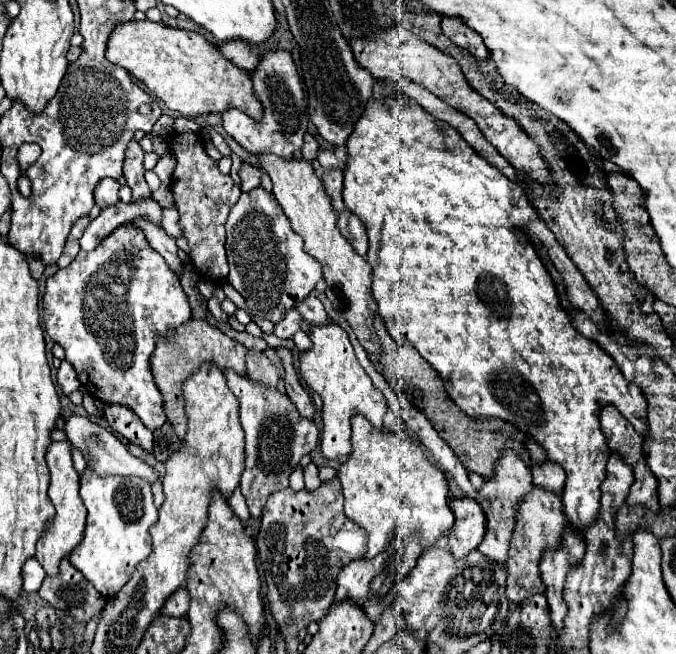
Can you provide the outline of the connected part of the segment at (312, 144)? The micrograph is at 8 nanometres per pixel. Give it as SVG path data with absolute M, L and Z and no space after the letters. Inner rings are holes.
M306 134L302 148L294 156L300 158L300 160L310 160L312 162L316 158L316 154L318 154L318 142L316 142L316 138L312 134Z

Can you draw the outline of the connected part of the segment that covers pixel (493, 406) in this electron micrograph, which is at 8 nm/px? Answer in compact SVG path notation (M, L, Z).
M386 96L386 98L372 98L372 102L366 104L364 114L358 118L348 144L346 144L346 168L344 168L344 188L342 188L342 198L346 208L356 214L366 232L368 232L368 254L366 260L372 266L372 296L378 302L378 312L382 318L388 333L396 344L410 344L414 346L420 356L438 372L438 376L446 382L446 394L452 398L452 402L466 412L470 418L484 418L484 416L494 416L502 418L506 422L512 422L518 426L522 432L528 432L530 436L536 438L546 448L548 460L560 464L566 472L566 486L562 494L564 502L564 512L566 518L576 530L586 530L592 520L598 516L600 508L600 484L606 478L606 460L610 454L606 436L600 426L600 410L602 406L614 404L626 412L626 418L632 420L634 428L644 434L646 432L646 398L640 390L640 386L628 382L612 356L604 352L596 342L584 338L580 332L574 330L570 322L570 314L560 306L560 296L556 292L556 284L540 260L538 248L528 242L530 238L526 232L536 234L540 238L540 244L544 250L562 250L562 246L556 242L552 232L548 232L546 224L538 218L538 212L530 206L524 188L518 182L508 180L504 174L500 174L494 166L490 166L484 158L480 158L466 142L464 138L446 122L440 122L438 118L432 118L420 104L406 96Z

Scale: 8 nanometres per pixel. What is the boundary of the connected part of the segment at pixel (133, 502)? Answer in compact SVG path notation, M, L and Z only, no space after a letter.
M86 468L80 474L80 498L88 510L86 530L68 560L104 598L112 598L130 580L136 564L152 552L148 528L156 522L158 510L152 502L150 484L136 476L98 476Z

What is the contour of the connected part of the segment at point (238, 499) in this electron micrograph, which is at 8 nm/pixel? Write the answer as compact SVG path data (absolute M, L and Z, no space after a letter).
M236 488L236 490L232 492L232 496L228 498L228 504L230 504L230 508L240 516L240 520L246 524L246 522L248 522L248 518L250 518L250 512L248 512L246 500L244 500L244 496L240 494L240 490L238 490L238 488Z

